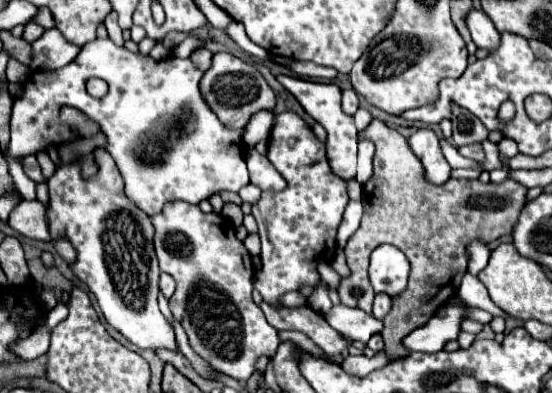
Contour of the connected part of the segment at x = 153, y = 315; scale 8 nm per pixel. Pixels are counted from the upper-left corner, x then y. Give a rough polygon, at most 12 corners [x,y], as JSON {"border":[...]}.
{"border":[[101,149],[47,181],[51,235],[105,321],[139,349],[177,351],[157,305],[151,219]]}

